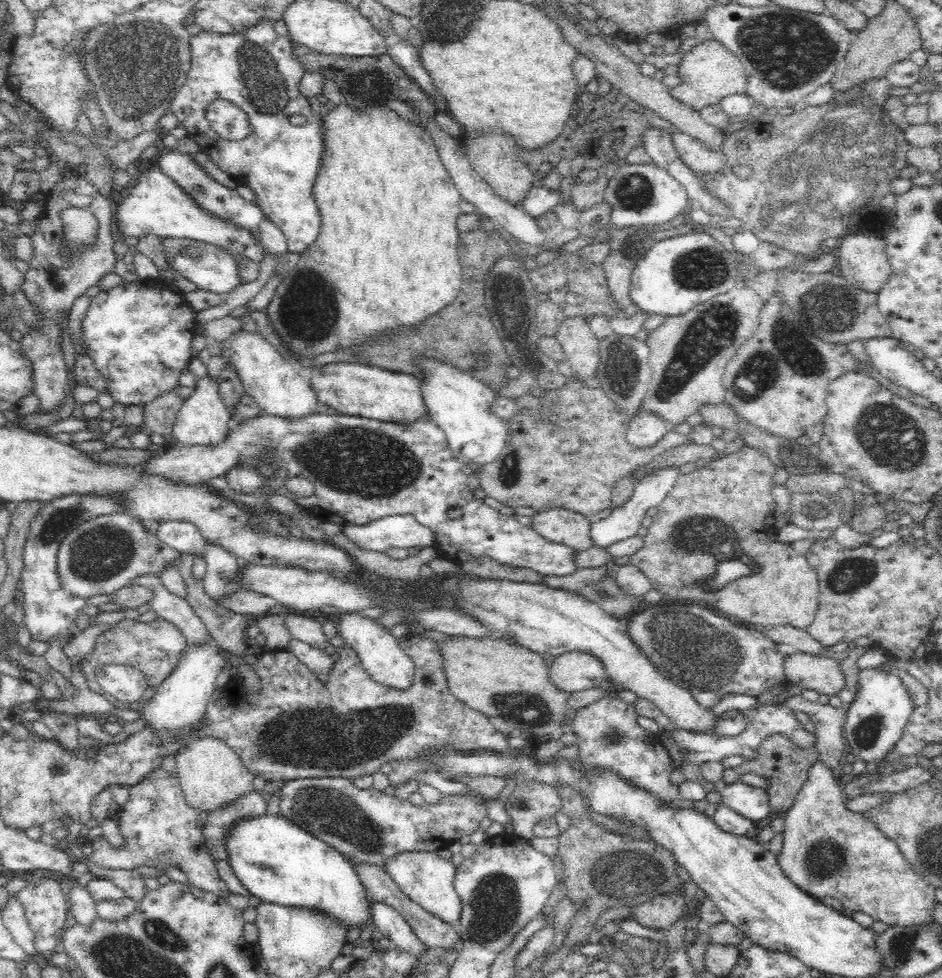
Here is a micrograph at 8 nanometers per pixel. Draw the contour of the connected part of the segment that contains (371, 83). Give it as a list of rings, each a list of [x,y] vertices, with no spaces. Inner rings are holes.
[[[297,44],[296,55],[304,62],[307,71],[318,71],[327,79],[333,80],[340,89],[342,102],[355,108],[356,112],[364,112],[364,109],[360,110],[360,108],[368,102],[372,102],[372,106],[385,106],[388,100],[401,100],[421,114],[438,113],[438,105],[434,104],[421,91],[421,88],[408,78],[408,75],[388,53],[376,56],[342,56],[341,54],[322,54]]]

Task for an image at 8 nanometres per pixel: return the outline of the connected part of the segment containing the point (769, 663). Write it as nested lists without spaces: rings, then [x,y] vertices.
[[[694,604],[642,607],[628,620],[626,629],[640,654],[660,668],[672,682],[690,693],[692,699],[704,709],[713,708],[726,695],[748,694],[756,697],[770,687],[788,684],[783,668],[784,654],[773,651],[772,641],[762,631],[744,623],[730,622],[709,607]]]

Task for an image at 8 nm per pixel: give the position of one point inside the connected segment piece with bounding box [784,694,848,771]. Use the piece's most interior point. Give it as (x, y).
(828, 721)

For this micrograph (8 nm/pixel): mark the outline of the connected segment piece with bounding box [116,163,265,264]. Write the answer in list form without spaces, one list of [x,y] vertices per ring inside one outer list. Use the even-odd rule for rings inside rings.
[[[154,163],[149,167],[140,168],[134,177],[132,190],[118,204],[118,226],[120,237],[140,239],[156,236],[160,239],[191,239],[214,244],[233,256],[243,252],[255,262],[262,261],[264,248],[259,248],[251,238],[252,231],[236,227],[220,221],[208,213],[204,213],[194,201],[182,191],[171,178],[168,178]]]

